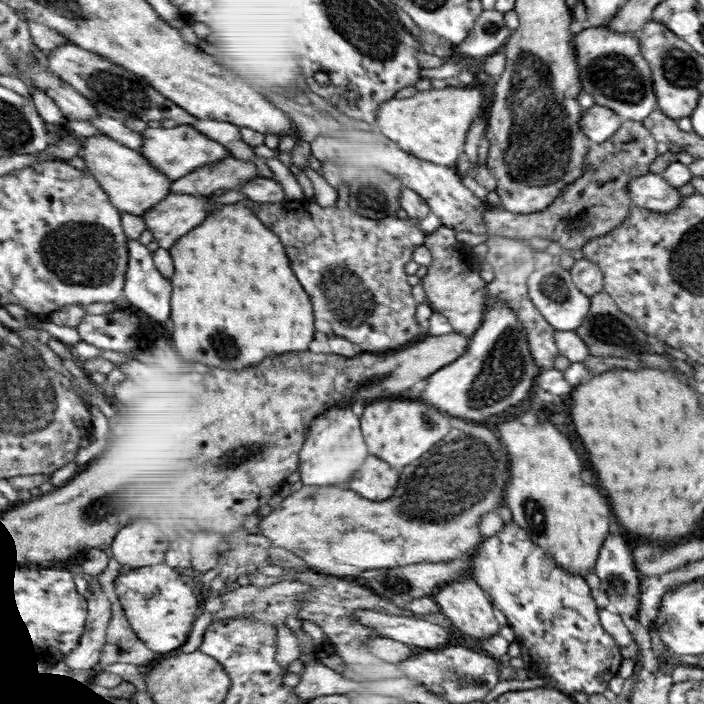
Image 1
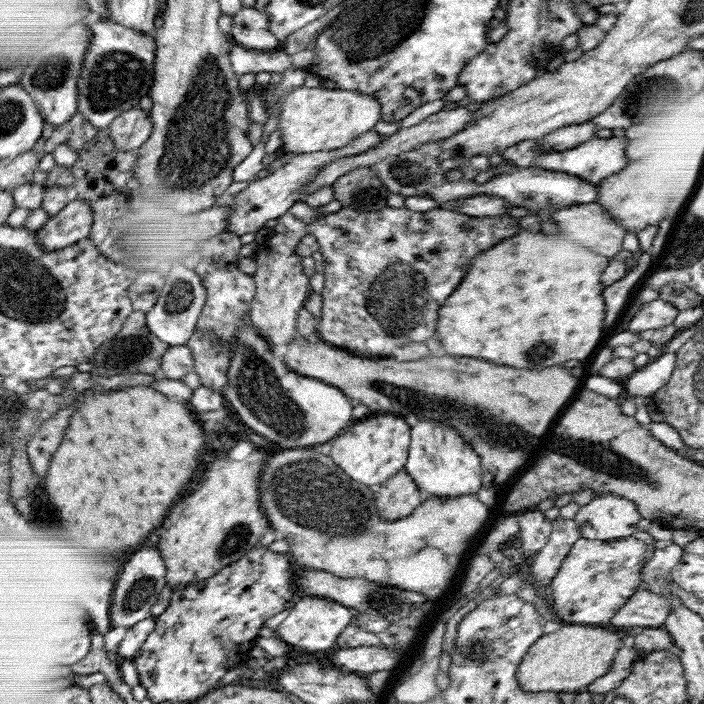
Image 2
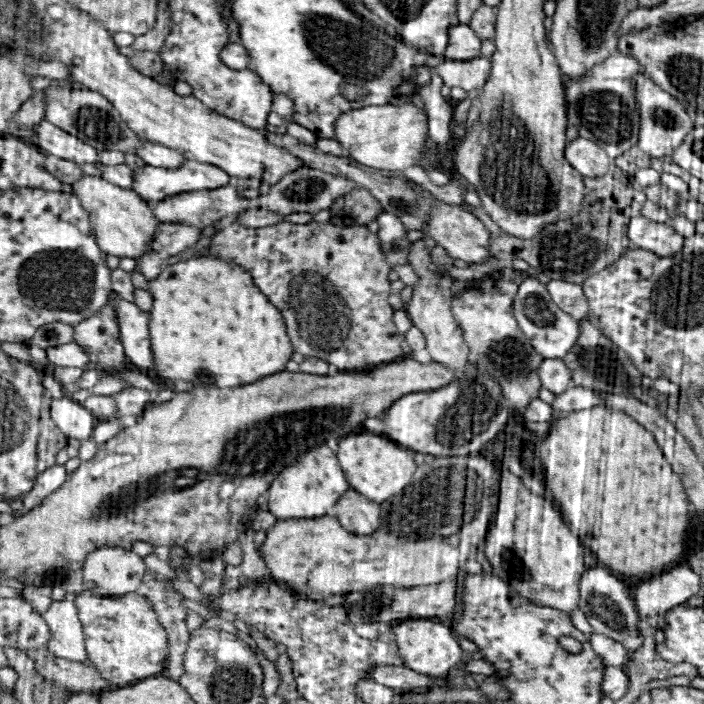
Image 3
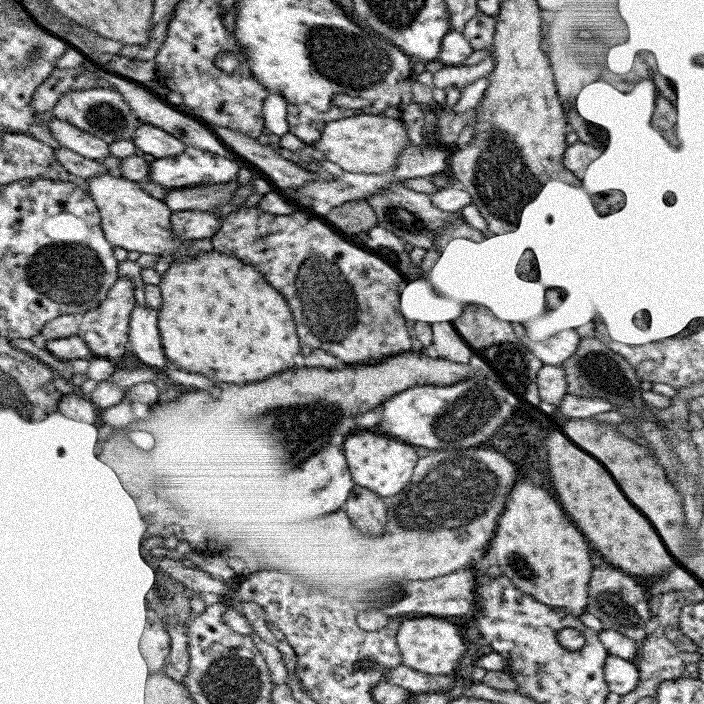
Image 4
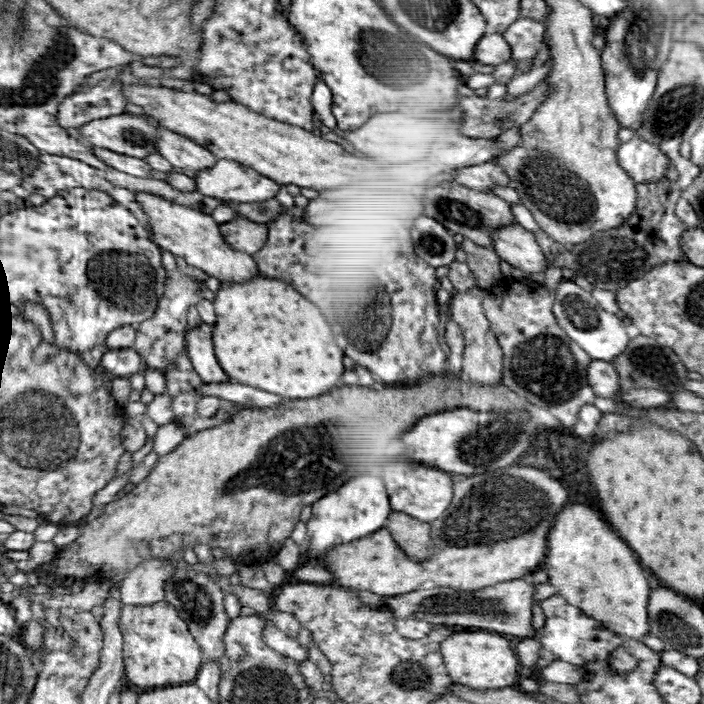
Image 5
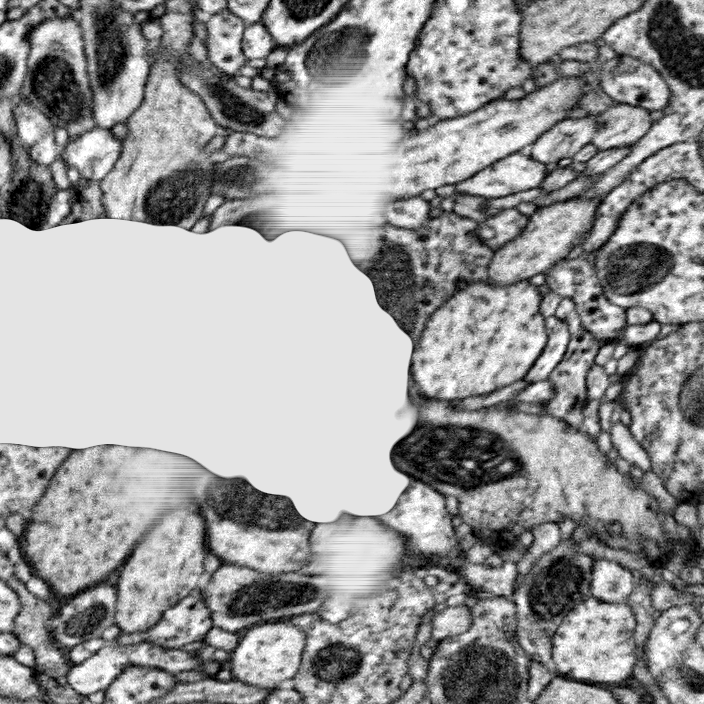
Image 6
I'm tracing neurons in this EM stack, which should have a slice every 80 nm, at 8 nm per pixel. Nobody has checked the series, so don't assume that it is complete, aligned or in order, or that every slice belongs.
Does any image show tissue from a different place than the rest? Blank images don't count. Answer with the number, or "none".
none

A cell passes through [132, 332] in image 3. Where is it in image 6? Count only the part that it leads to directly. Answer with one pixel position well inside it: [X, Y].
[556, 335]

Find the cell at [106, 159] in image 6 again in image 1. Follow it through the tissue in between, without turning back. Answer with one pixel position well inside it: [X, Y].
[600, 125]

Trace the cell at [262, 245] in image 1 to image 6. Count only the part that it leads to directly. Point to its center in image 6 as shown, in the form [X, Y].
[483, 339]

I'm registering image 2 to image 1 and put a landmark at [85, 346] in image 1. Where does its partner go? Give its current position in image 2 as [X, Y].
[667, 329]

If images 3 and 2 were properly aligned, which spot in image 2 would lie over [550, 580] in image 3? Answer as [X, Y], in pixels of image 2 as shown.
[191, 563]

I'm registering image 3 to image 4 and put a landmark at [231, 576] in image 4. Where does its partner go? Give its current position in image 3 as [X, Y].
[227, 580]

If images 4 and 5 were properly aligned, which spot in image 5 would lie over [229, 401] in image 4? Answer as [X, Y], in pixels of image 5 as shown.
[279, 412]

